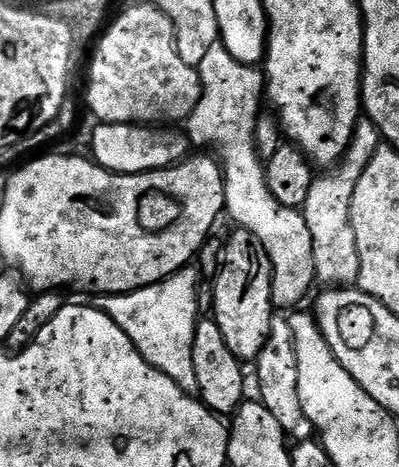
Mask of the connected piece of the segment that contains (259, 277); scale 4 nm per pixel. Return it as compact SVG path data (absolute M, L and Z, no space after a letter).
M243 229L233 230L228 244L224 247L224 260L220 263L220 272L216 275L216 284L212 287L212 311L230 353L242 361L254 361L262 353L262 345L270 337L270 325L274 308L272 305L272 266L270 257L254 237L254 233Z

